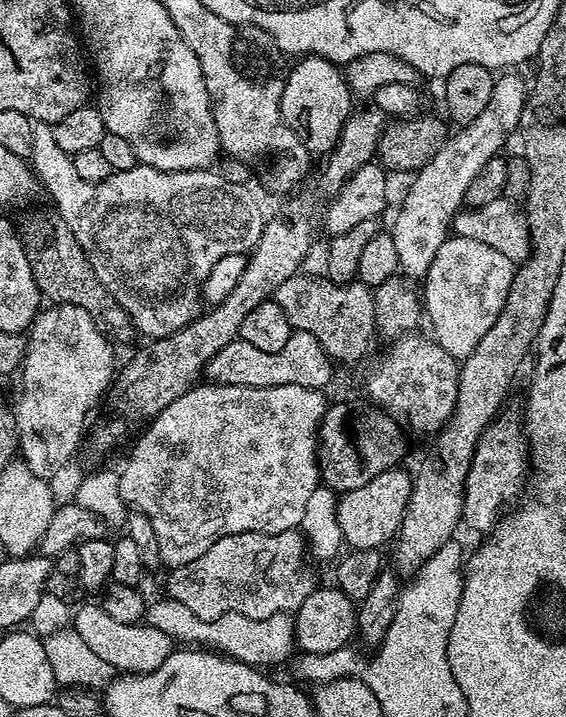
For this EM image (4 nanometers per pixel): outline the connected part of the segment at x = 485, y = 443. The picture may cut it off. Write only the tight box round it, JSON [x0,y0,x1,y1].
[463,411,530,534]

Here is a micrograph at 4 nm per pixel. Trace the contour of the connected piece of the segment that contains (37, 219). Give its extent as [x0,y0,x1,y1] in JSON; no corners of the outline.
[18,210,138,345]

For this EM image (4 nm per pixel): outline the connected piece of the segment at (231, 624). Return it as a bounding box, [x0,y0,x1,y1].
[146,598,296,666]

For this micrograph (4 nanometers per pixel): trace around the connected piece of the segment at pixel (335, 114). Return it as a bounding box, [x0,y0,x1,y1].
[280,55,354,154]

